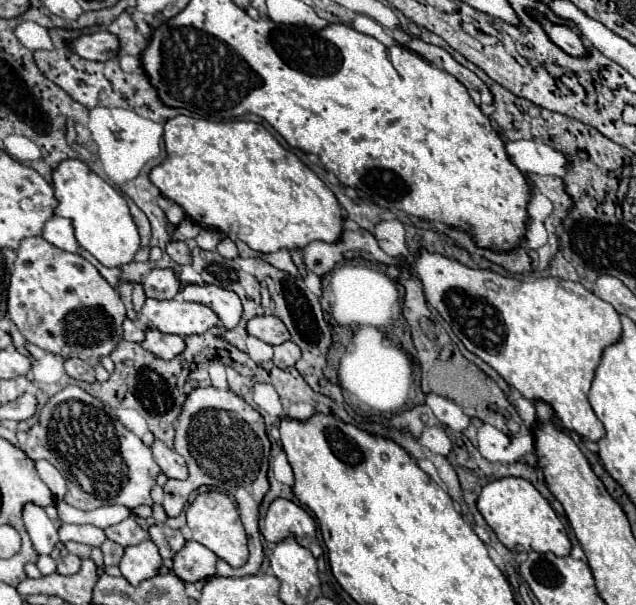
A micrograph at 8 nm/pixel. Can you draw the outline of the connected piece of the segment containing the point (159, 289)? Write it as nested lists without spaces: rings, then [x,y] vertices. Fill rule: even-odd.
[[[152,269],[142,277],[142,287],[146,297],[154,299],[174,299],[180,289],[180,281],[170,269]]]

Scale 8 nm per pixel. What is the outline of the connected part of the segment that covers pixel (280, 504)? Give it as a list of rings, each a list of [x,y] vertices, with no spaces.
[[[276,499],[268,507],[262,535],[268,543],[278,543],[292,537],[300,545],[310,547],[310,543],[316,539],[316,523],[300,505],[288,499]]]

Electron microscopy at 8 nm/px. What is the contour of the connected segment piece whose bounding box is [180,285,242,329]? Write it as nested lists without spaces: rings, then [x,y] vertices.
[[[188,285],[180,297],[184,301],[196,301],[210,307],[218,315],[218,325],[224,329],[234,329],[242,317],[242,303],[238,295],[216,285]]]

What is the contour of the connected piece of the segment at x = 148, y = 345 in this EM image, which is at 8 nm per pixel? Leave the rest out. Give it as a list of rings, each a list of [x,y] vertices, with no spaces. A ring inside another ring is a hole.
[[[158,329],[146,331],[146,339],[144,339],[142,347],[160,359],[172,359],[186,349],[184,339],[180,335],[168,335],[168,333],[162,333]]]

